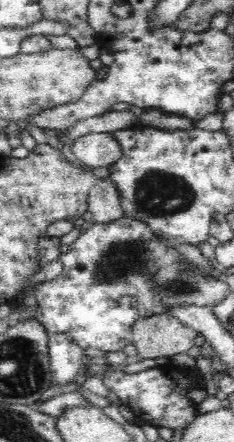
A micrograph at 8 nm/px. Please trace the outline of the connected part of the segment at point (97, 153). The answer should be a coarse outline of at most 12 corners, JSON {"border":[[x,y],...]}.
{"border":[[87,132],[71,145],[87,167],[110,167],[122,157],[111,132]]}

